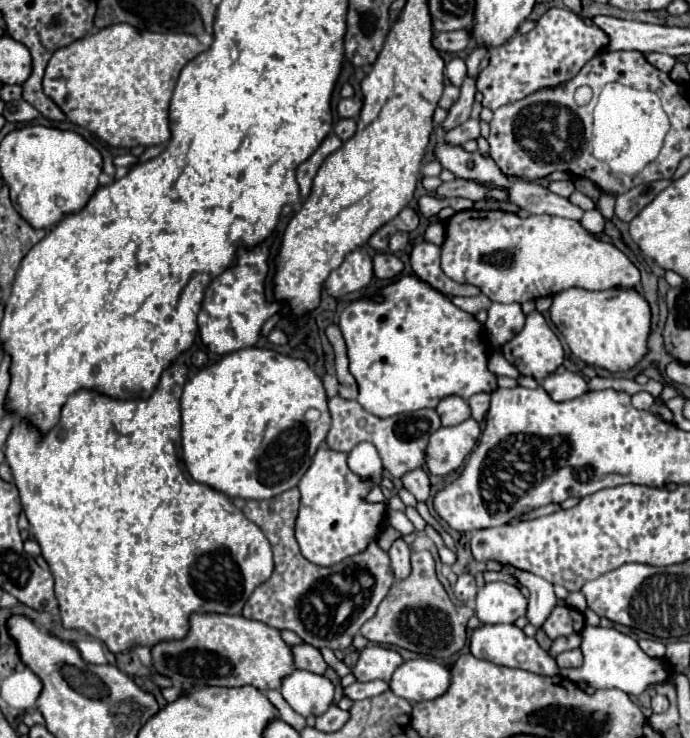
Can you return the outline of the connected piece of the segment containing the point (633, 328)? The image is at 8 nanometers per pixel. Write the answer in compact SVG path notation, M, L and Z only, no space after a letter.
M566 289L552 297L550 319L566 339L570 351L592 367L602 367L610 373L630 371L648 353L650 307L634 289Z

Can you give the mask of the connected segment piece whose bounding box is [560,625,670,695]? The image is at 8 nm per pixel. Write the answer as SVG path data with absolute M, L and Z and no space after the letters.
M586 625L580 633L582 637L582 645L580 651L584 655L584 665L580 669L562 669L560 675L570 679L570 681L586 681L590 687L594 689L622 689L628 695L640 695L642 691L646 691L652 683L662 683L670 679L670 669L662 659L652 659L648 657L640 647L638 641L632 639L630 635L620 633L618 629L604 629L604 627L590 627Z

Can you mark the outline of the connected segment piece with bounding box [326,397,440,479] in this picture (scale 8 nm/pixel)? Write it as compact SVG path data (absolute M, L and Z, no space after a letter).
M332 397L328 401L330 415L332 415L332 429L326 437L326 447L332 451L348 453L354 445L362 441L370 441L384 463L384 469L392 473L394 477L402 477L404 473L420 467L424 463L424 449L428 443L430 433L434 433L440 427L440 417L434 409L418 409L406 415L392 415L392 417L376 417L368 413L358 401L348 401L342 397Z

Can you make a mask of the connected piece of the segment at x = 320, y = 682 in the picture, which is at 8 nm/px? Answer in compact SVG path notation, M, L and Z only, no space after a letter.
M294 669L290 675L282 679L280 693L296 713L304 717L318 717L330 707L334 699L334 685L324 675Z

